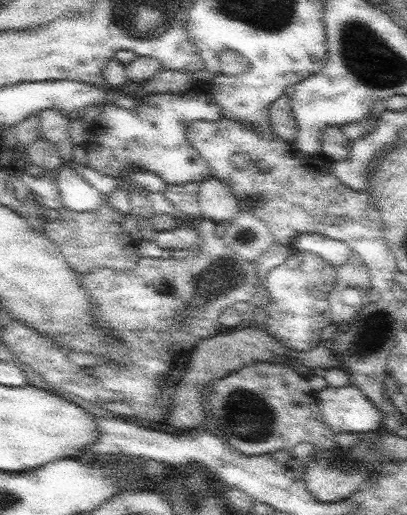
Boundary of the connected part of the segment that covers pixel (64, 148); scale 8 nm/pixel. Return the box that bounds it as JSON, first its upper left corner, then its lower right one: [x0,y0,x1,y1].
[40,109,73,163]

